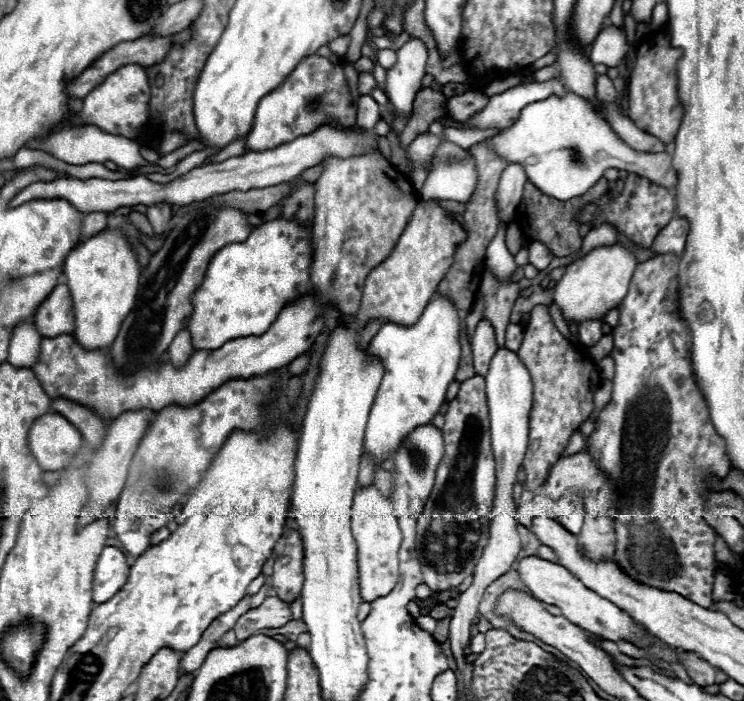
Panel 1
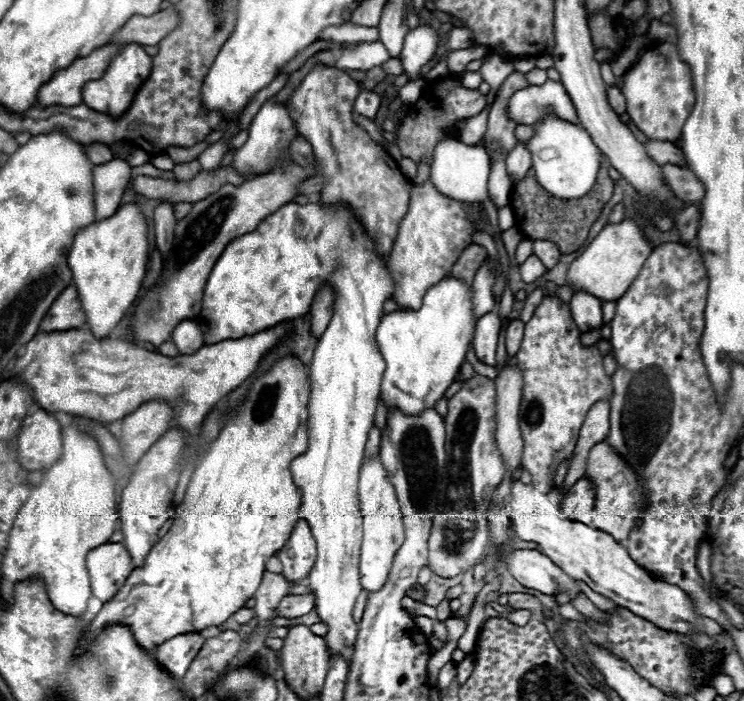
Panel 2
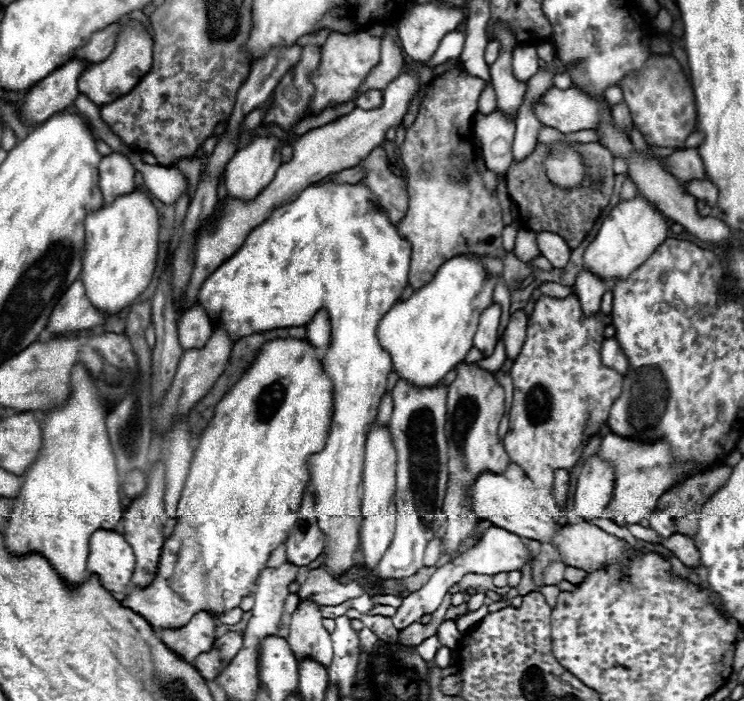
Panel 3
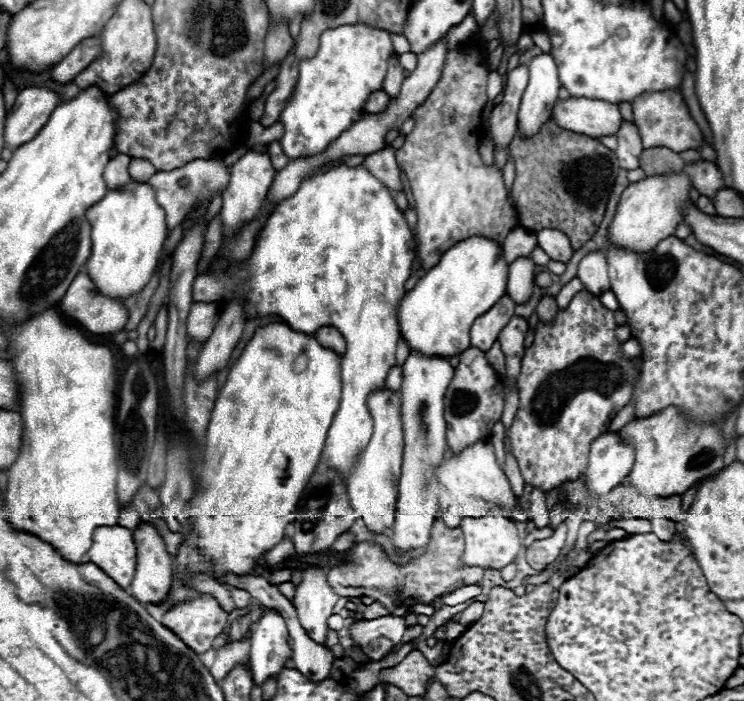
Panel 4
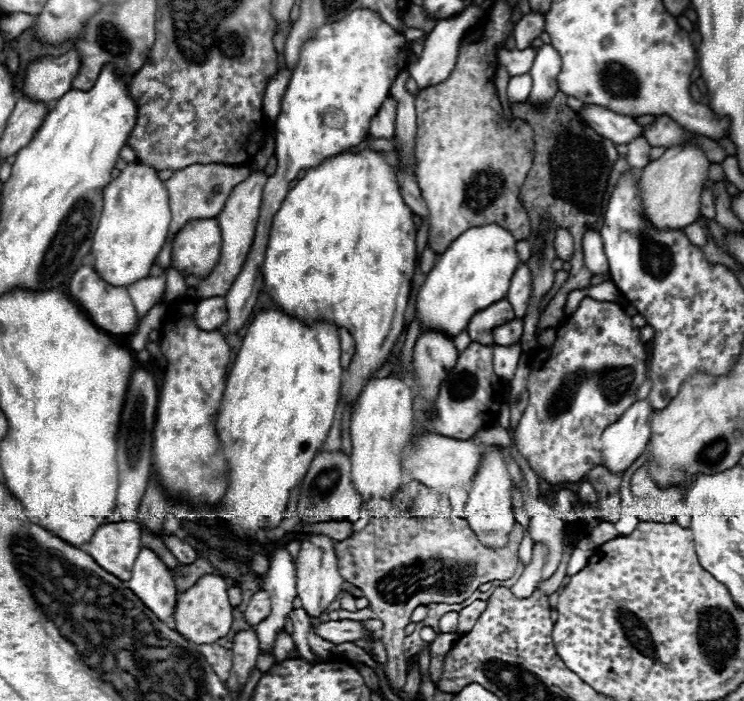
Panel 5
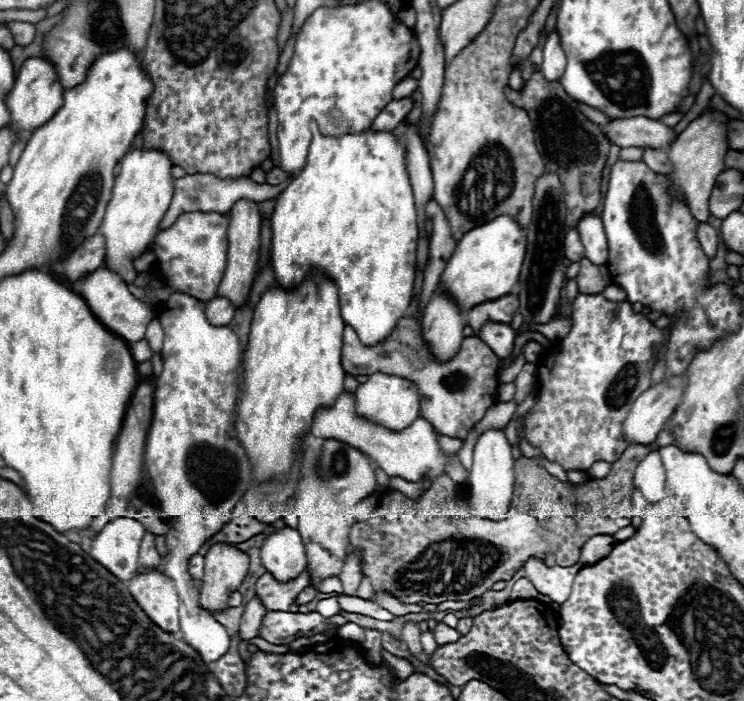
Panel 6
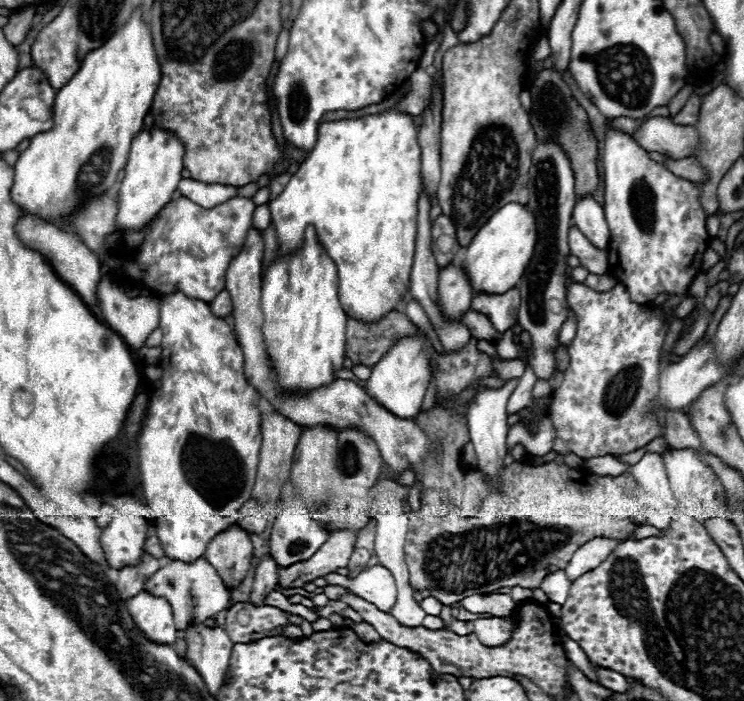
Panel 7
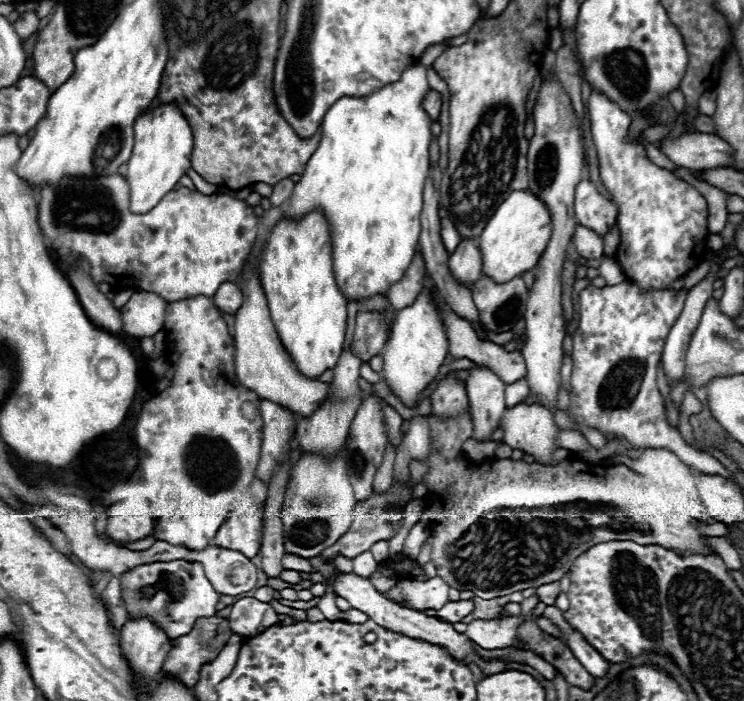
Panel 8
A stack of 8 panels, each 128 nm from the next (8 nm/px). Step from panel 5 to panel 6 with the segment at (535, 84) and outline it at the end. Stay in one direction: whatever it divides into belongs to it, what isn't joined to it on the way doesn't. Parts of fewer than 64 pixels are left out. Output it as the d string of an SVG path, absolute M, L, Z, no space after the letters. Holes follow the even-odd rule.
M552 30L544 48L544 62L540 64L540 72L544 72L544 76L548 76L548 80L560 80L564 70L566 70L566 54L562 50L562 44L560 44L560 36L558 36L558 30Z

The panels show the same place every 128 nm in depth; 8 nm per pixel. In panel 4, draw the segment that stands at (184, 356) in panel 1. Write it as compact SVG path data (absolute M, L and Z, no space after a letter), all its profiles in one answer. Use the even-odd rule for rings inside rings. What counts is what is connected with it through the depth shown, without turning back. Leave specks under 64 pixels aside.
M194 302L186 320L186 332L196 336L196 340L208 340L218 318L220 308L216 302Z

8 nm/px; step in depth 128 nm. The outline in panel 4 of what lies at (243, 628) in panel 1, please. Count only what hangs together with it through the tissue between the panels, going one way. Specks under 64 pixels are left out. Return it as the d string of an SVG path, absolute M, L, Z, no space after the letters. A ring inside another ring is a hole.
M442 514L436 516L432 526L432 536L424 546L424 554L410 558L406 564L392 562L386 550L376 542L360 542L352 554L342 552L336 566L328 574L328 582L340 596L370 596L374 602L380 602L390 610L392 616L406 618L410 614L408 604L430 604L440 594L456 592L456 584L462 586L480 582L486 568L480 566L462 566L464 554L464 532L462 528L448 528Z

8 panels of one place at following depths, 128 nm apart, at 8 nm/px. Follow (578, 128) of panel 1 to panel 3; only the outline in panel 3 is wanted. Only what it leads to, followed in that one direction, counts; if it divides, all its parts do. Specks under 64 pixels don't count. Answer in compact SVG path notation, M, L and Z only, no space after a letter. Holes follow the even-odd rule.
M554 146L550 152L552 160L544 162L548 178L560 188L572 188L572 184L580 184L584 178L582 158L566 146ZM692 180L688 182L686 192L692 194L696 200L704 200L710 208L714 208L718 202L718 190L710 180Z

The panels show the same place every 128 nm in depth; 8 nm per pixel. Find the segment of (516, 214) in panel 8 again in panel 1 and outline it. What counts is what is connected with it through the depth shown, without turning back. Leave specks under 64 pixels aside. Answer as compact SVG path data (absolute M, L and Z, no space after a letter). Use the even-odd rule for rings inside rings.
M436 294L434 298L430 298L430 302L426 304L424 312L416 324L402 326L402 324L394 324L394 322L384 322L382 328L378 330L378 334L370 342L370 352L380 356L380 360L384 360L384 378L380 382L380 388L376 392L372 412L368 418L366 436L364 436L364 450L368 454L372 454L372 458L376 462L380 462L392 454L392 448L396 448L396 444L400 444L400 440L408 432L412 432L412 428L416 428L420 424L428 424L440 412L440 406L446 398L446 390L456 376L460 352L462 352L462 348L460 348L460 318L458 318L458 310L456 310L454 302L446 296Z

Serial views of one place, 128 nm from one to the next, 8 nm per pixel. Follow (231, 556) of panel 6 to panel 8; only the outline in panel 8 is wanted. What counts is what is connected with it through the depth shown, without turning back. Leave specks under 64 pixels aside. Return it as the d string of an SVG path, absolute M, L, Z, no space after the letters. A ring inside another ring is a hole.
M244 490L238 504L232 506L228 518L218 528L214 544L222 548L232 548L244 552L244 556L254 558L260 552L264 536L264 510L254 504L250 490Z

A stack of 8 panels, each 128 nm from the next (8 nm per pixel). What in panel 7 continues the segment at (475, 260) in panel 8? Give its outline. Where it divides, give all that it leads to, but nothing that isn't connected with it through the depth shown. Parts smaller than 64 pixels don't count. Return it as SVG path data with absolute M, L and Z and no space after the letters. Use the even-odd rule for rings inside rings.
M452 262L440 270L438 292L442 312L454 320L462 320L462 314L470 308L472 300L472 284L462 264Z

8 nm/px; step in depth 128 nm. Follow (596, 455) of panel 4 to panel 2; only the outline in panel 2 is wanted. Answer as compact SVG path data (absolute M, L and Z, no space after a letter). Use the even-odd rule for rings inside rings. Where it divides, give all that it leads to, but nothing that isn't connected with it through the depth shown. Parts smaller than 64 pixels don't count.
M582 476L570 492L562 498L562 514L570 520L580 520L582 524L592 524L594 518L594 502L596 502L596 490L588 476Z

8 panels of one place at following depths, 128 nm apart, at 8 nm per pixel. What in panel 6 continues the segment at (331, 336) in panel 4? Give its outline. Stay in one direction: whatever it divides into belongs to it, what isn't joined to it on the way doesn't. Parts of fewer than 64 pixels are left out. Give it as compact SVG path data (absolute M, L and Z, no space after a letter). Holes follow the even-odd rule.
M404 316L398 320L396 328L388 334L388 338L376 346L364 346L352 326L344 328L344 346L342 346L342 366L348 374L398 374L412 380L420 396L426 400L422 404L422 418L426 418L434 428L450 438L466 438L476 422L482 420L488 408L496 404L498 392L498 356L492 352L488 344L480 338L470 336L464 338L456 356L446 362L438 362L422 340L422 326L418 320Z

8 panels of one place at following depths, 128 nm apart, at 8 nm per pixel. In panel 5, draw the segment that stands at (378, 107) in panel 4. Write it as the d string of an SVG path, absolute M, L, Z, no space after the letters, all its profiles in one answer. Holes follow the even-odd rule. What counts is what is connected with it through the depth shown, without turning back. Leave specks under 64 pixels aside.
M386 98L378 114L370 120L370 136L372 138L392 138L394 136L394 122L396 122L396 100Z

